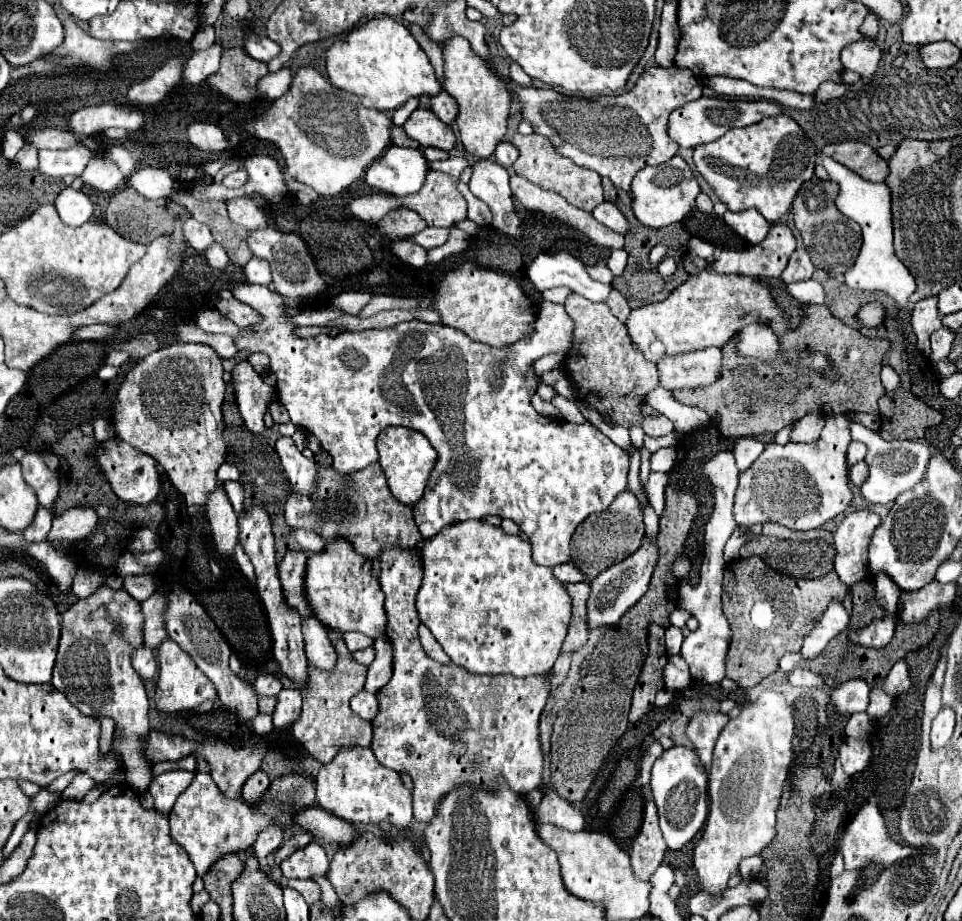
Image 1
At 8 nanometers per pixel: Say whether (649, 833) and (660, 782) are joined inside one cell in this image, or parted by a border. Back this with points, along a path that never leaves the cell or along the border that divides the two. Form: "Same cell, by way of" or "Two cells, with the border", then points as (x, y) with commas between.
Two cells, with the border (650, 786), (653, 799), (655, 800), (658, 809), (659, 825), (663, 837), (665, 838), (668, 850)

